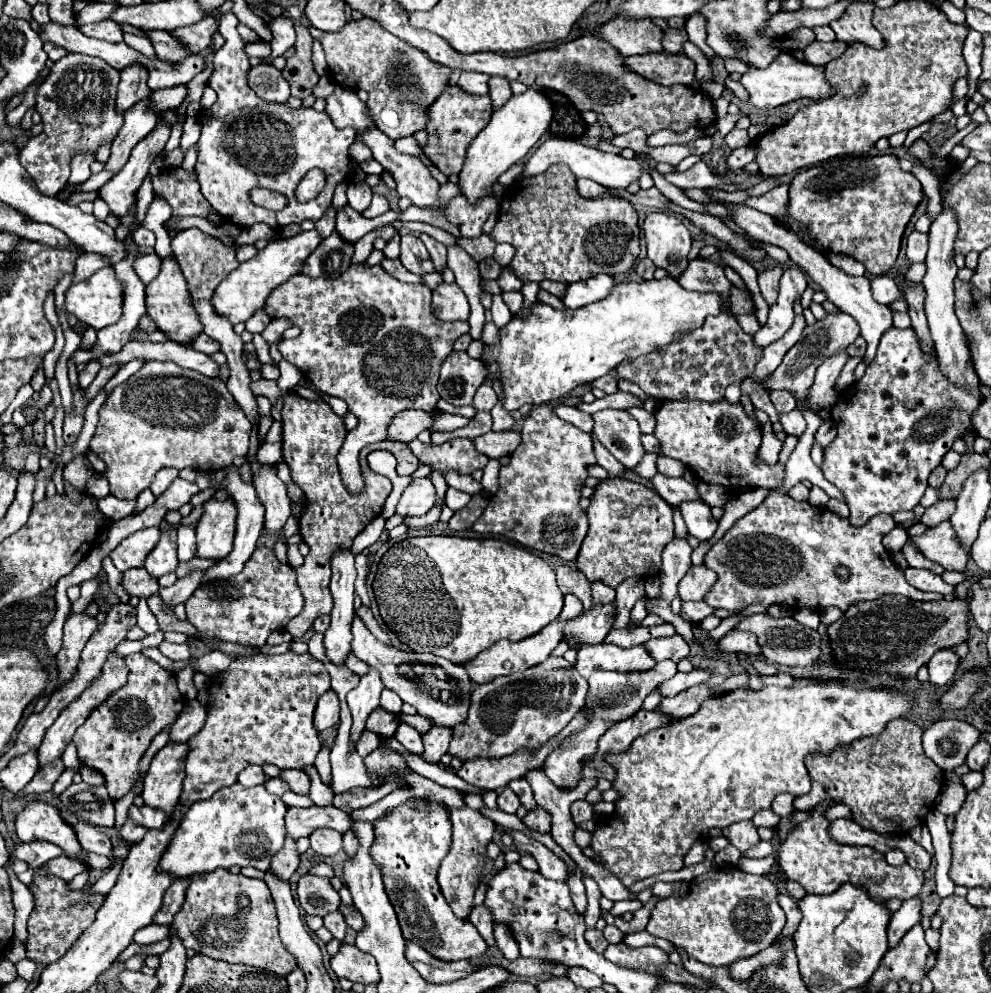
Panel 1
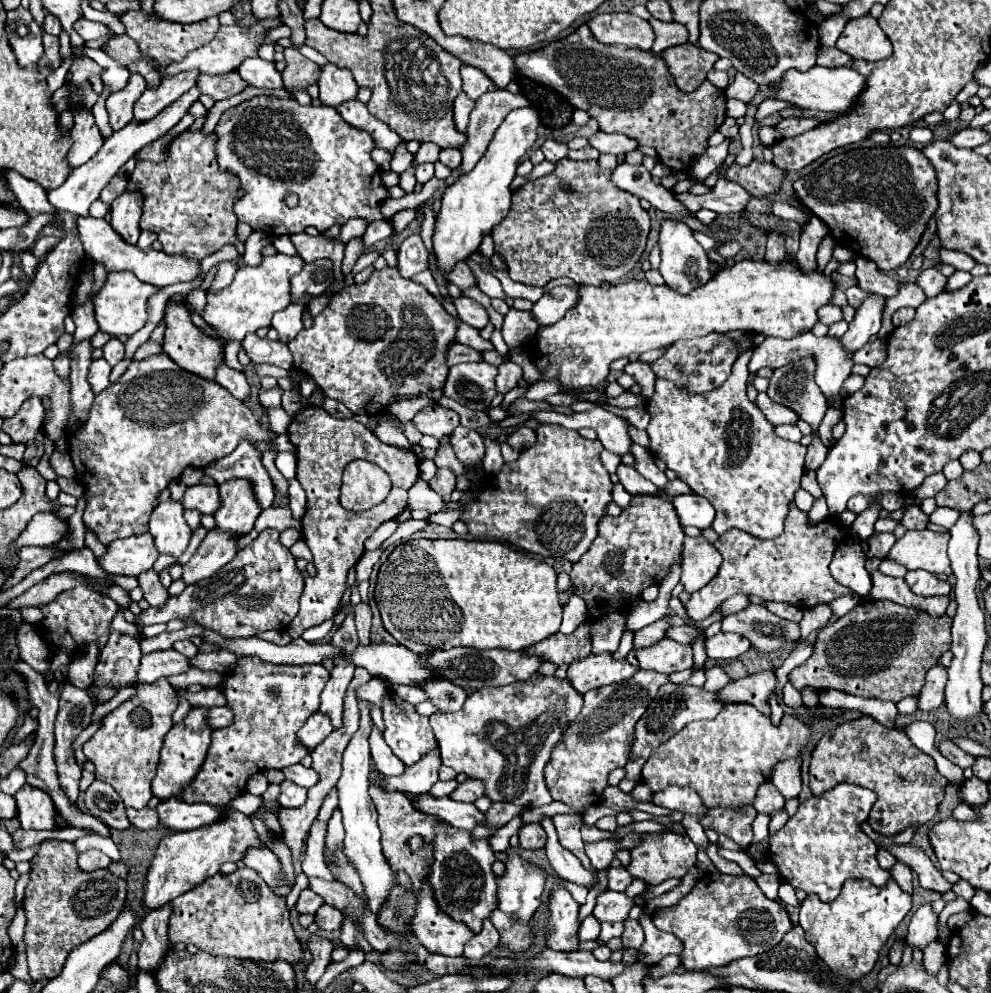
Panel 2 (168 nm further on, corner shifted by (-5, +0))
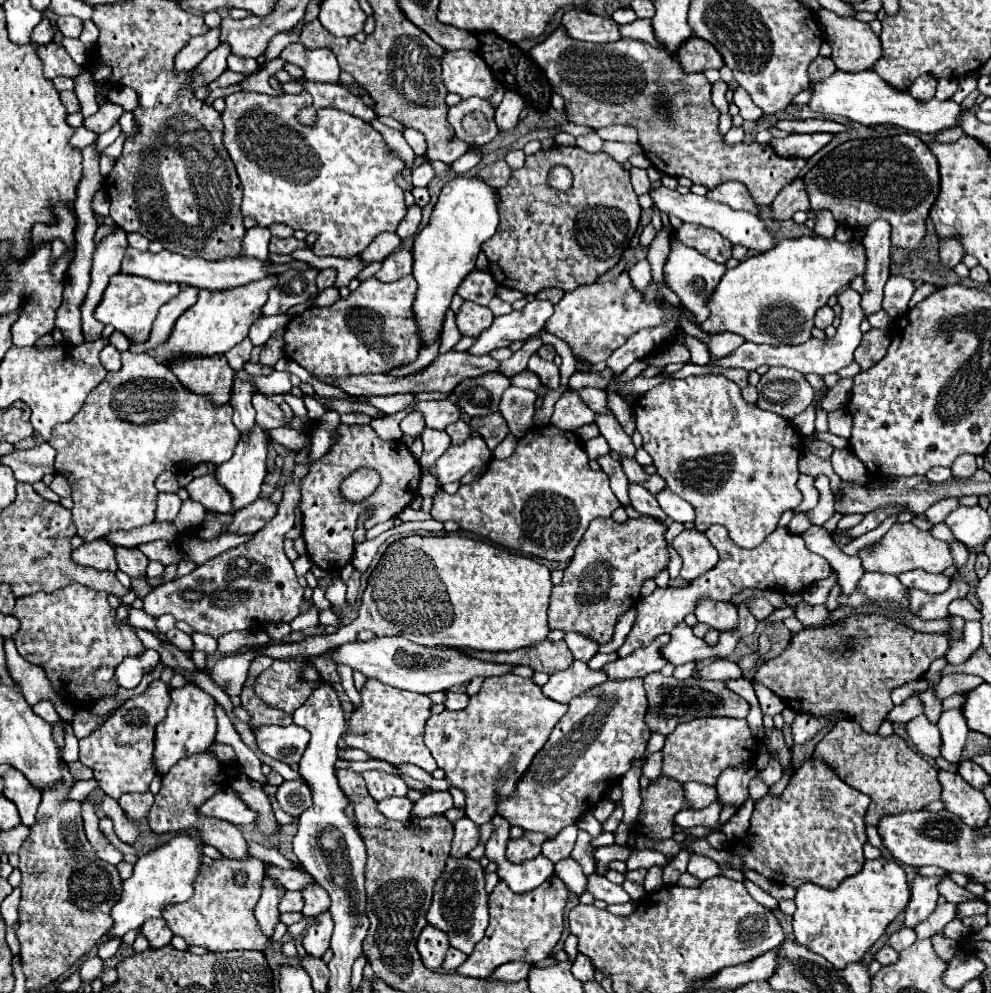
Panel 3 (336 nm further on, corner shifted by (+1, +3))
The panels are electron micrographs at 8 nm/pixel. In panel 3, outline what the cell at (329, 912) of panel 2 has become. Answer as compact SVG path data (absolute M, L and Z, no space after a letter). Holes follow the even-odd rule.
M315 881L311 885L307 885L307 889L301 889L301 893L303 893L303 901L305 901L305 907L303 907L305 917L317 917L319 913L327 911L331 905L327 891L321 885L317 885Z

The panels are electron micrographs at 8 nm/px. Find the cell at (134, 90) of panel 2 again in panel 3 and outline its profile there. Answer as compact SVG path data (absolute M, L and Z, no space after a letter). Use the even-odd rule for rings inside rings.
M107 101L103 107L99 107L99 111L95 115L91 115L83 121L83 127L101 135L101 133L109 131L115 125L115 121L119 121L121 113L123 113L123 109L119 105L113 105Z

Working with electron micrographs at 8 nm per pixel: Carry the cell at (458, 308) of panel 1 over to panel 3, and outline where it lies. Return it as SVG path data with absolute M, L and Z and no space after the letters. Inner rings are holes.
M465 301L457 315L459 331L465 337L479 337L483 331L487 331L491 327L491 323L493 323L491 309L471 303L471 301Z

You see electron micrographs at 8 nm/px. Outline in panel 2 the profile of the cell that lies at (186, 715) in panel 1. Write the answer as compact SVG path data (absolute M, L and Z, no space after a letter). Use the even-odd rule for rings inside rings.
M215 706L215 708L209 708L207 710L207 724L211 726L211 728L223 728L223 726L227 726L229 722L233 720L233 712L229 710L229 708L225 708L225 706Z

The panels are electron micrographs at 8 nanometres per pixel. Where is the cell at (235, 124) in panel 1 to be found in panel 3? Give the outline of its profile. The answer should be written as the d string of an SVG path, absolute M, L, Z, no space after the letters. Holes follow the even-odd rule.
M243 91L229 95L225 101L227 109L221 115L225 125L223 143L243 185L241 211L245 217L257 219L261 227L285 223L293 229L303 229L305 233L317 233L313 253L319 257L355 257L379 233L397 229L407 213L407 205L395 177L403 171L405 161L391 155L383 135L369 123L339 109L319 109L315 127L301 125L295 119L297 111L313 103L307 91L281 97Z

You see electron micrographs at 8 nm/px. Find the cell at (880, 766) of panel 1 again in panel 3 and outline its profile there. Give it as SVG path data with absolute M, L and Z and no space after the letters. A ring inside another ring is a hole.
M853 719L837 721L831 727L831 731L823 737L823 741L817 745L813 755L823 757L827 763L831 763L837 775L847 785L871 797L865 823L877 825L883 815L893 815L901 811L919 811L925 809L929 803L941 799L937 769L929 761L925 761L921 755L909 749L901 737L891 735L883 739L877 733L875 735L865 733Z

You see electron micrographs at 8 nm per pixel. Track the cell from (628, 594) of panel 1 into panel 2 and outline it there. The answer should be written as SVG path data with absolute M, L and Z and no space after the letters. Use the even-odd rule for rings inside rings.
M609 614L597 620L591 630L593 654L615 652L623 632L625 632L625 614Z

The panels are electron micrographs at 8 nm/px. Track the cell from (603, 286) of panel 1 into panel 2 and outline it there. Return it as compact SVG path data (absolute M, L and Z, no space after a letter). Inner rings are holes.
M559 286L551 292L545 292L541 300L533 304L533 314L539 324L555 324L569 308L573 308L579 300L579 286Z

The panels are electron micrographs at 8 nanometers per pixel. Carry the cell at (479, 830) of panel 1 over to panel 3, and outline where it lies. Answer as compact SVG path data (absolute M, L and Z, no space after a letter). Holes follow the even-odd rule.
M469 857L447 859L445 871L435 883L435 895L427 911L427 921L435 925L435 929L447 933L451 947L463 951L465 955L473 953L473 947L483 939L487 929L487 891L483 867L479 861L473 861Z

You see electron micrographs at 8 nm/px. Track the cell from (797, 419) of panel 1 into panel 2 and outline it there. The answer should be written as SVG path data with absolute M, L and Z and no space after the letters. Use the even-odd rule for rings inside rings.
M759 392L757 396L757 406L761 408L761 412L767 416L767 420L771 424L797 424L799 422L799 416L797 412L793 412L791 408L785 408L783 404L777 404L773 402L767 392Z

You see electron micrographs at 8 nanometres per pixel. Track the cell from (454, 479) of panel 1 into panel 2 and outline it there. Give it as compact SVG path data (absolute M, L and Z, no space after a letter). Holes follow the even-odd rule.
M439 446L437 448L437 458L435 458L437 468L453 468L453 472L457 472L457 476L465 474L465 466L455 458L451 446Z

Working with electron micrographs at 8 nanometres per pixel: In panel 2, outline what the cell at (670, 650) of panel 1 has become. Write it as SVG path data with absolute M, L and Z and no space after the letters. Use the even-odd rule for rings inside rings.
M663 638L657 644L653 644L653 648L631 650L627 660L643 670L657 670L657 672L673 674L673 672L693 666L693 650L689 644Z

